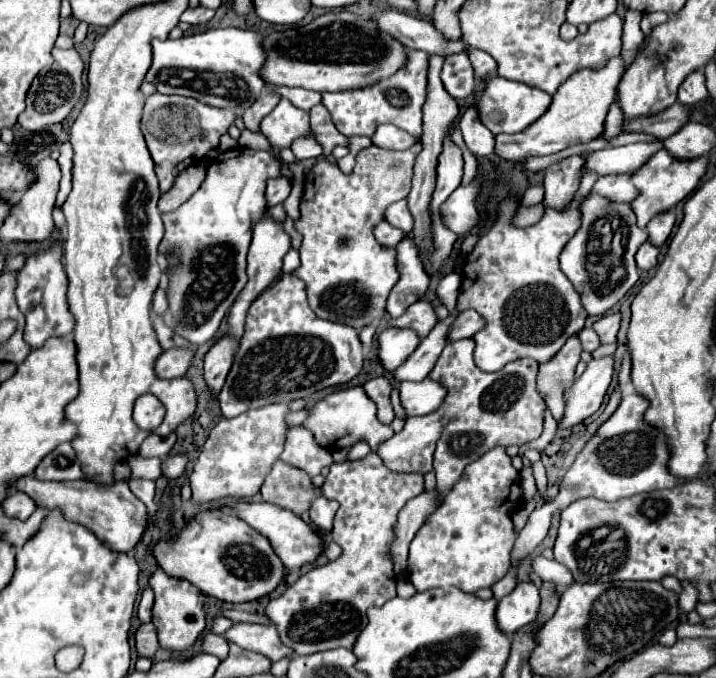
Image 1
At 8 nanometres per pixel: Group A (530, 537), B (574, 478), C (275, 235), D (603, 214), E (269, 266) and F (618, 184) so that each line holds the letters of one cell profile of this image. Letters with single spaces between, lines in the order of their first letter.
A B
C E
D
F

